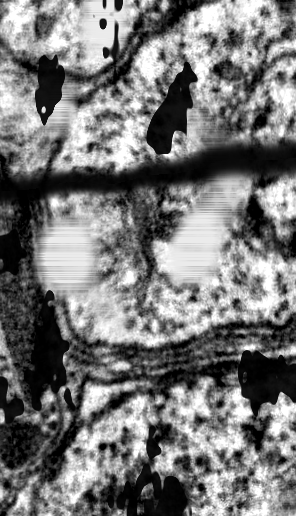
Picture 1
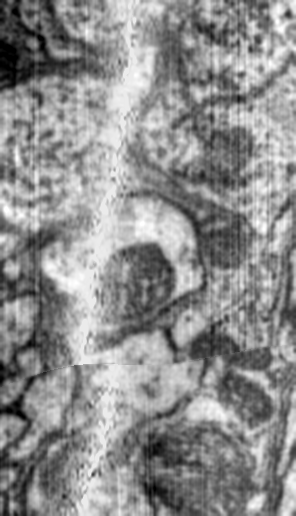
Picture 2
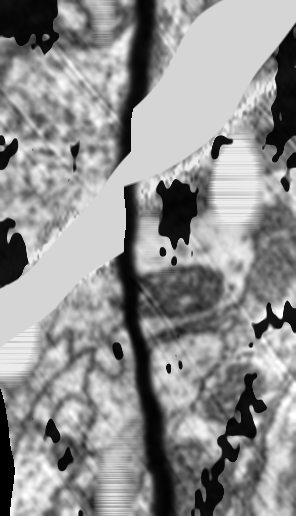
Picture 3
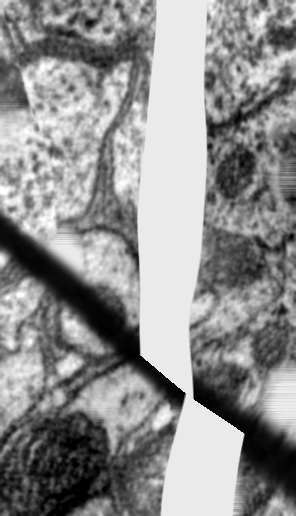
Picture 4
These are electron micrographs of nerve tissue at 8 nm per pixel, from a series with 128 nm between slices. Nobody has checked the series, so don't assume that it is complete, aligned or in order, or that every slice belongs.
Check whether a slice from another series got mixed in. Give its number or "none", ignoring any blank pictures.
1

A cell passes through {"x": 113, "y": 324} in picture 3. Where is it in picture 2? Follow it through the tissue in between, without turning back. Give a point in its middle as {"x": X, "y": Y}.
{"x": 12, "y": 327}

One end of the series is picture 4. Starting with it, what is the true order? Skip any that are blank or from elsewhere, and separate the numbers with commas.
4, 2, 3

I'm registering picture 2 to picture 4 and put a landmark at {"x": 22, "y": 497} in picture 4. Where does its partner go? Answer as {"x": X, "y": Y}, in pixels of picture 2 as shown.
{"x": 45, "y": 510}

